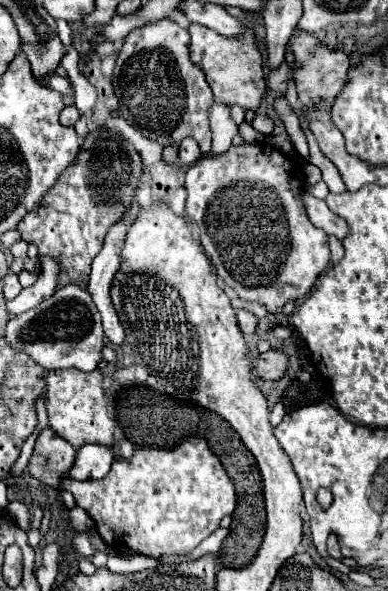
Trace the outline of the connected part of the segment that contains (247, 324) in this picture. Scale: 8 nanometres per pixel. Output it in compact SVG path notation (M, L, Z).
M238 310L238 326L244 334L254 334L258 326L258 318L250 310Z

